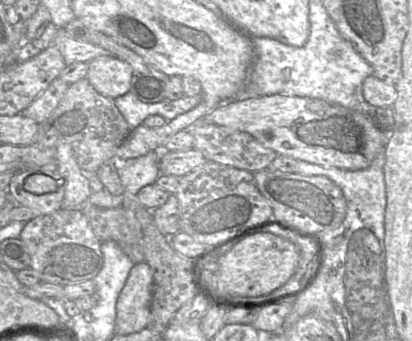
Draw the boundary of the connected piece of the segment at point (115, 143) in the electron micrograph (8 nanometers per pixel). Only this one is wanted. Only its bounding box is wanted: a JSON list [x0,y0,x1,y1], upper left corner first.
[32,78,132,173]

